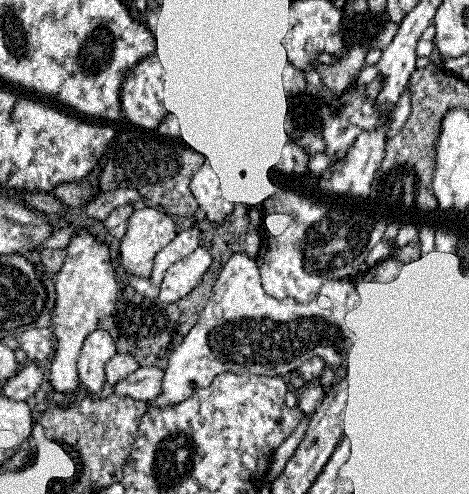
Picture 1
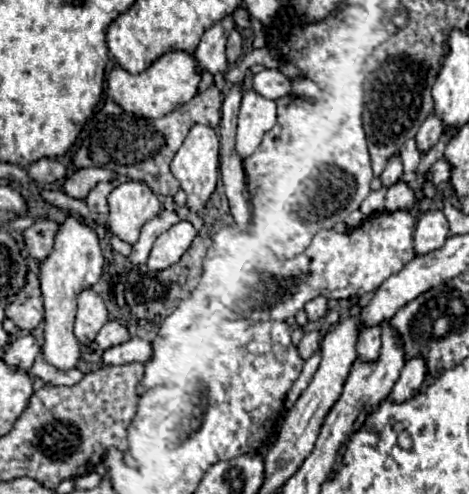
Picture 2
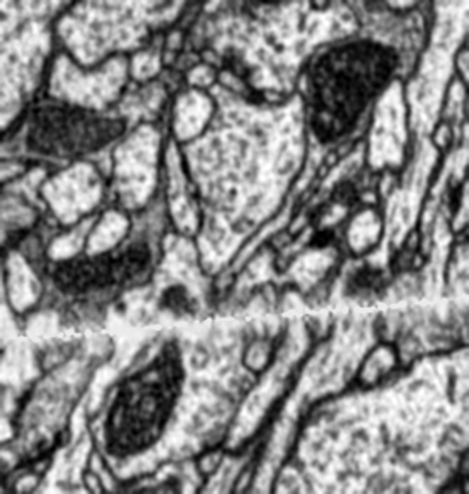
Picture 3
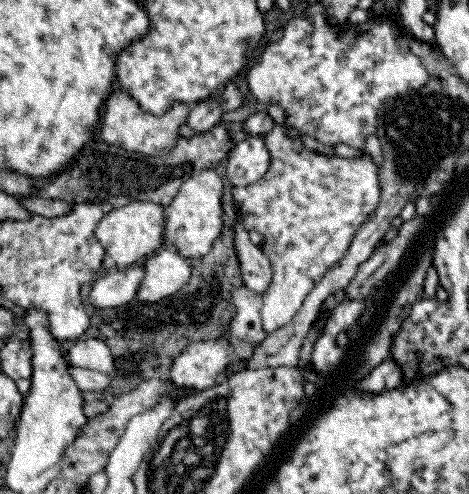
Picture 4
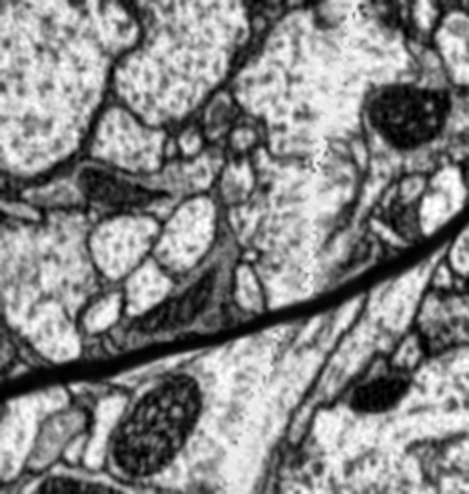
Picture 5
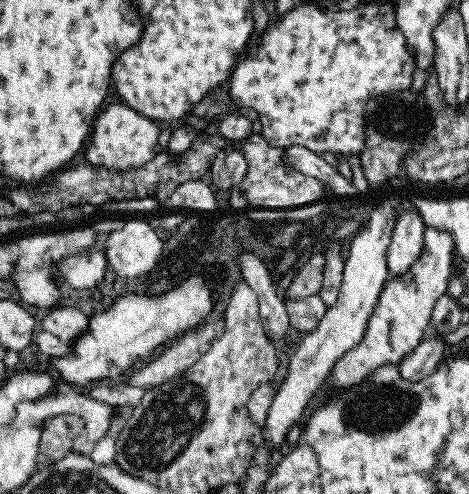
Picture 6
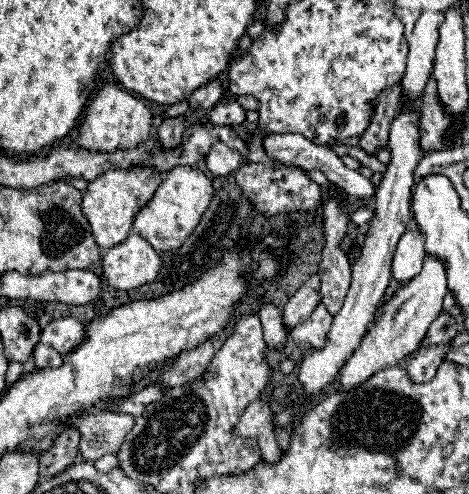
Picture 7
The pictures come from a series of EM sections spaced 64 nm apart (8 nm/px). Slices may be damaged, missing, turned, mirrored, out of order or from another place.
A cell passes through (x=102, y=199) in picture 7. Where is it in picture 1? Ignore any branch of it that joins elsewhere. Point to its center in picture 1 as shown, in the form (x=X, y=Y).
(x=149, y=230)

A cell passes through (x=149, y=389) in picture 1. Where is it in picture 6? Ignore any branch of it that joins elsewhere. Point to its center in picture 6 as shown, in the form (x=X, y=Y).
(x=49, y=346)

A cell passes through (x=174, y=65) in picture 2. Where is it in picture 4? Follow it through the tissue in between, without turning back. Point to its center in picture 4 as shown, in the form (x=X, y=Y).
(x=126, y=125)

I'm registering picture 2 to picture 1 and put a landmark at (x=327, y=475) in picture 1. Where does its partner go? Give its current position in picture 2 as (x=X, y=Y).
(x=337, y=414)

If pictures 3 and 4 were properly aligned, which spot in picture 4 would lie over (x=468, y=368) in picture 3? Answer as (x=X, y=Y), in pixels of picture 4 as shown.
(x=468, y=399)

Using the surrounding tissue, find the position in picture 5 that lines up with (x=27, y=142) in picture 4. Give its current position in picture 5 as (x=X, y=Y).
(x=19, y=150)

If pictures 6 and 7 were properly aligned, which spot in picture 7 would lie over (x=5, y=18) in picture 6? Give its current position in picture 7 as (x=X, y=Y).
(x=2, y=2)

